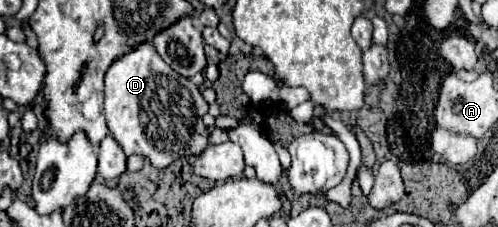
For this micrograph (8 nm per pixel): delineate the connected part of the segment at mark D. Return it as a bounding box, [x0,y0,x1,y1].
[105,42,209,168]

